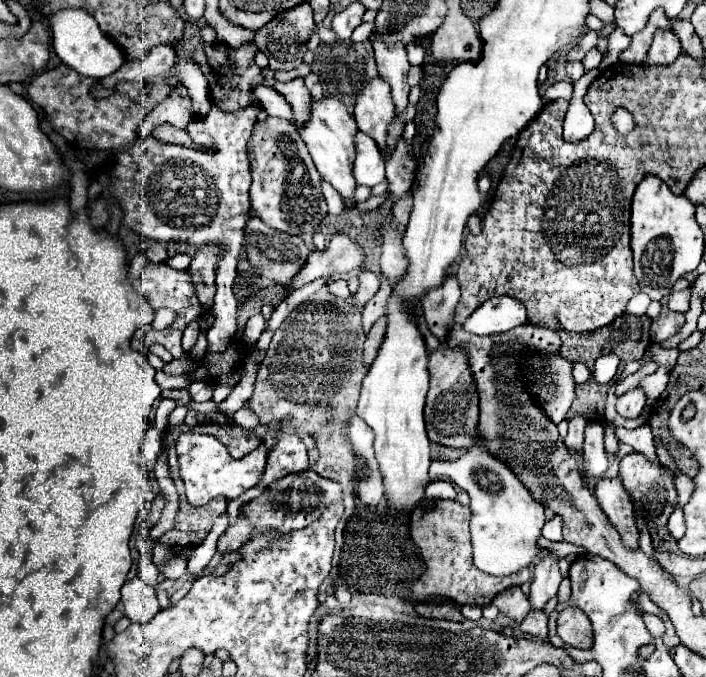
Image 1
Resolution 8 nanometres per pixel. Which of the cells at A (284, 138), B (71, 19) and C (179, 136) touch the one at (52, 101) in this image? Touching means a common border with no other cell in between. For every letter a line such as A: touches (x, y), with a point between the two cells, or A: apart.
A: touches (249, 167)
B: touches (90, 76)
C: touches (162, 140)

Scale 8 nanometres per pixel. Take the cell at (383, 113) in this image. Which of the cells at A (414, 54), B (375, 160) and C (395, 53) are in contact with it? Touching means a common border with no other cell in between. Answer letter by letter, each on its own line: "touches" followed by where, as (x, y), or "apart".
A: apart
B: touches (373, 140)
C: touches (390, 93)

